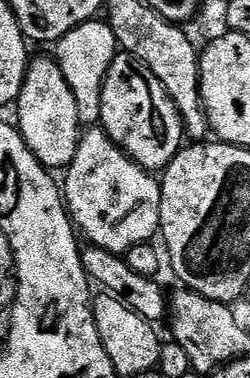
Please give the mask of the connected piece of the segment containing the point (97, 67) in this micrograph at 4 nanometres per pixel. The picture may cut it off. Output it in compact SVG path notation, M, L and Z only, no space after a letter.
M94 18L85 24L75 26L75 30L71 30L57 41L55 51L57 51L55 59L59 70L63 70L63 78L67 78L67 86L71 86L71 94L75 94L75 106L79 110L82 125L96 125L101 119L103 86L107 78L107 70L119 54L119 45L111 26L101 18Z

